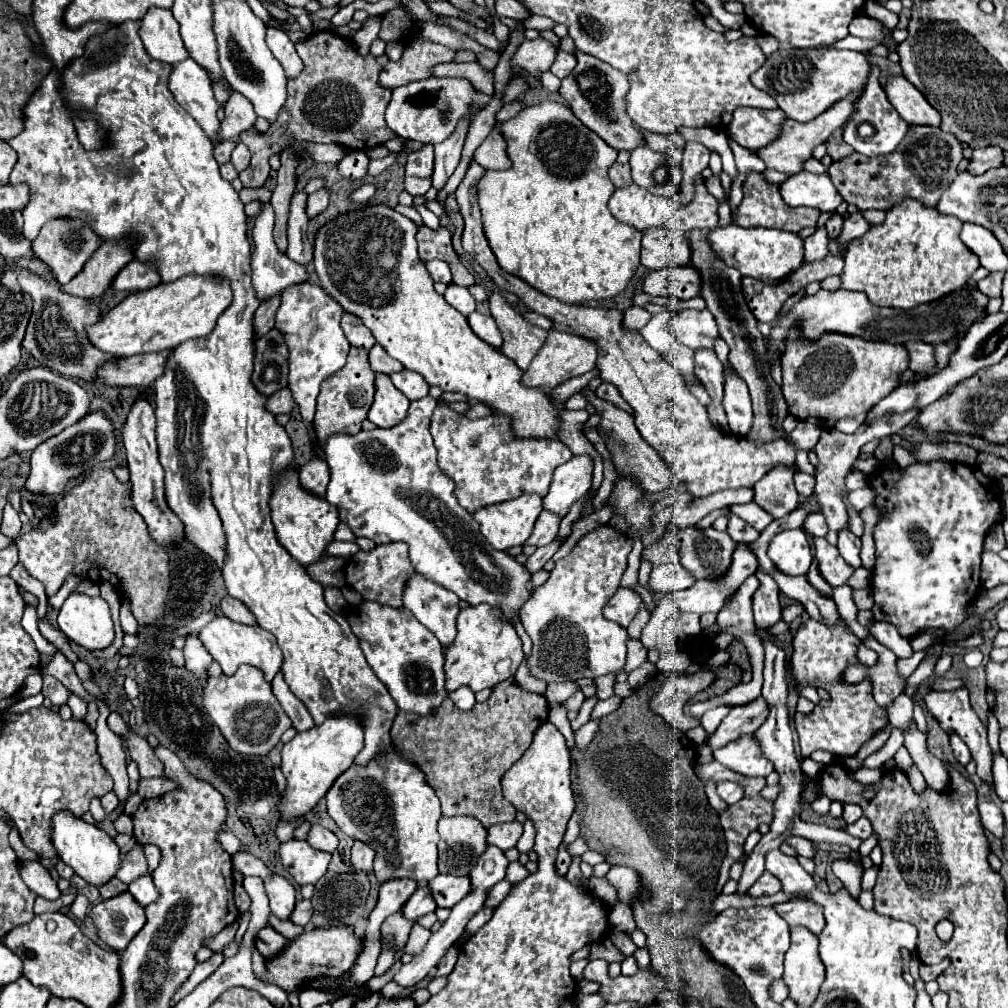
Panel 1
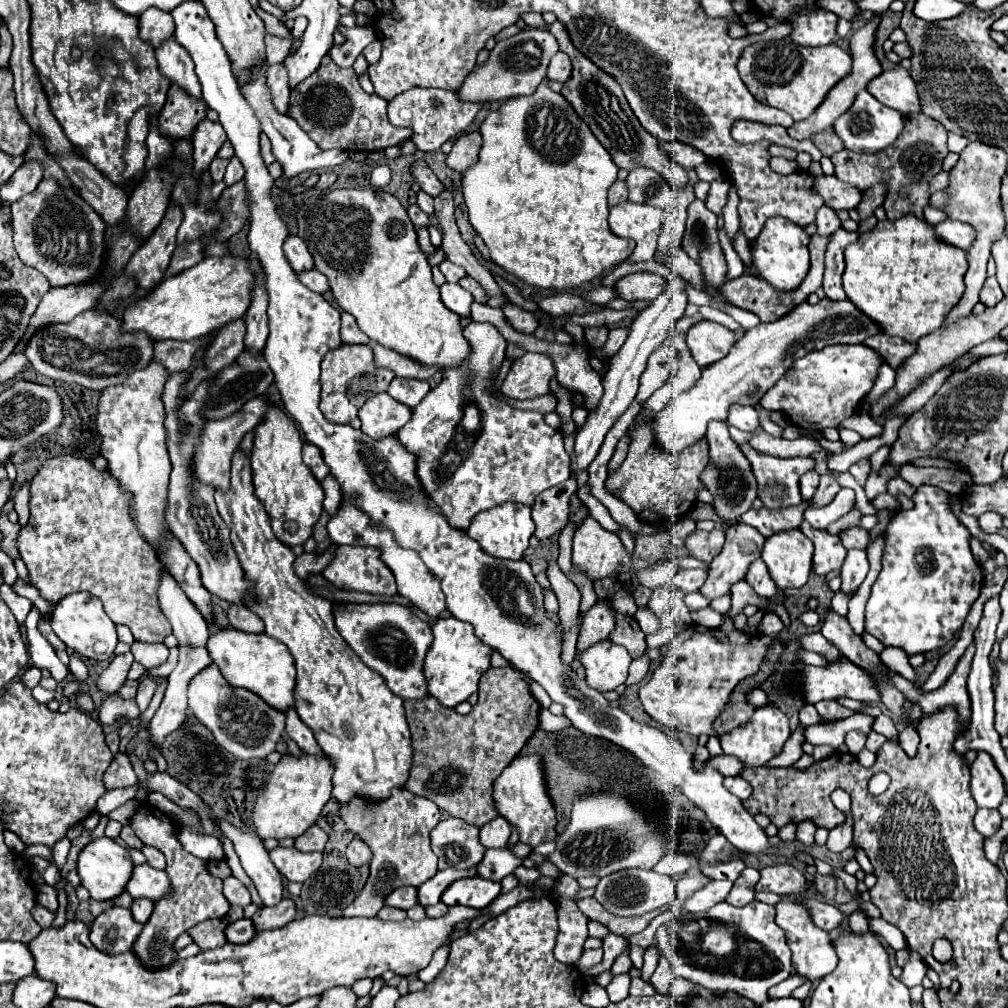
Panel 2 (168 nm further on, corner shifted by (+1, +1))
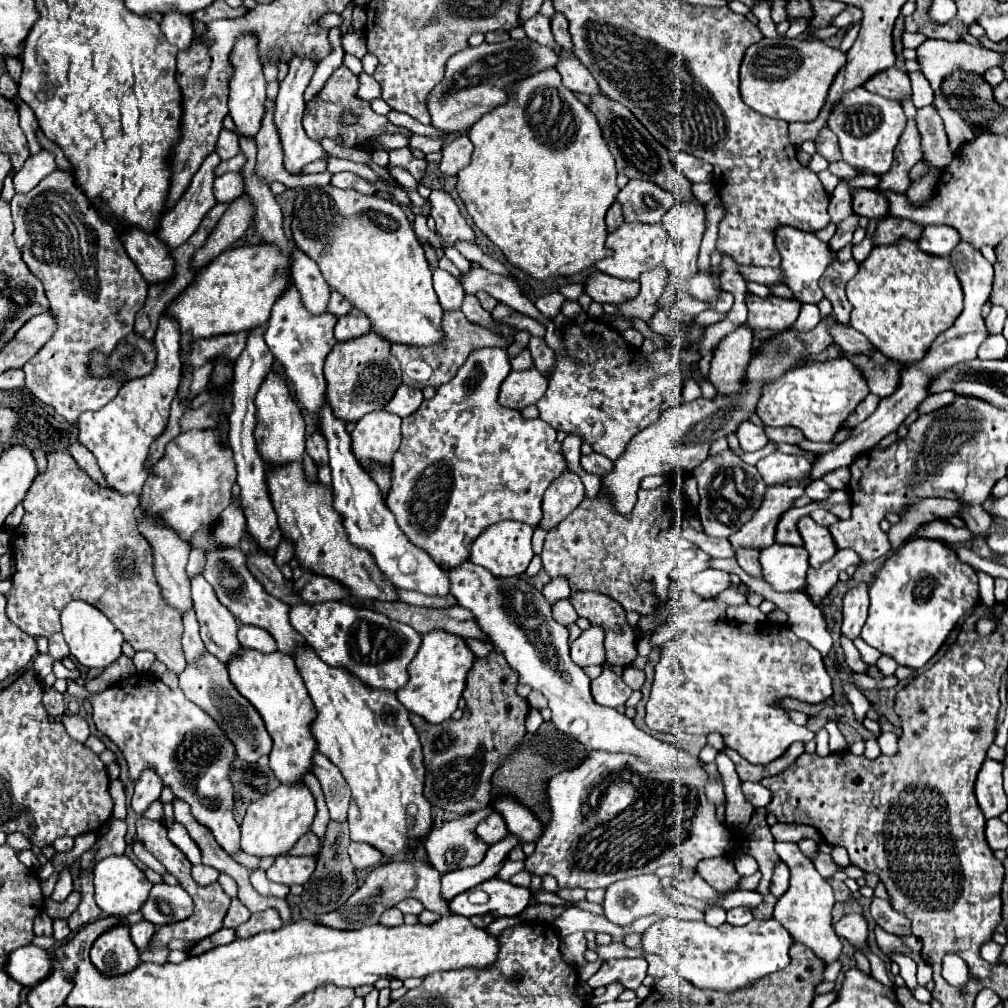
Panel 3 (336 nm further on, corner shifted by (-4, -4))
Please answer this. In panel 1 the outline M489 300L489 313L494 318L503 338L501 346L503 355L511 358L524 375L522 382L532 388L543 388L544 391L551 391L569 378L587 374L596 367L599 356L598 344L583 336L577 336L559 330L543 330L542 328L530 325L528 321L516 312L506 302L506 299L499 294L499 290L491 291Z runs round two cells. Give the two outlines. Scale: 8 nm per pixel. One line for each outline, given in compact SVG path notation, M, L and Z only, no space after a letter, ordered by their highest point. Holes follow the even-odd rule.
M499 290L491 291L488 300L489 313L503 338L503 355L511 358L521 370L526 370L546 341L547 331L530 325L521 313L509 306Z
M554 329L548 330L546 341L542 348L530 363L530 367L523 370L522 382L527 384L528 387L543 388L544 391L551 391L569 378L590 372L596 367L598 356L598 344L593 341L568 332L560 332Z

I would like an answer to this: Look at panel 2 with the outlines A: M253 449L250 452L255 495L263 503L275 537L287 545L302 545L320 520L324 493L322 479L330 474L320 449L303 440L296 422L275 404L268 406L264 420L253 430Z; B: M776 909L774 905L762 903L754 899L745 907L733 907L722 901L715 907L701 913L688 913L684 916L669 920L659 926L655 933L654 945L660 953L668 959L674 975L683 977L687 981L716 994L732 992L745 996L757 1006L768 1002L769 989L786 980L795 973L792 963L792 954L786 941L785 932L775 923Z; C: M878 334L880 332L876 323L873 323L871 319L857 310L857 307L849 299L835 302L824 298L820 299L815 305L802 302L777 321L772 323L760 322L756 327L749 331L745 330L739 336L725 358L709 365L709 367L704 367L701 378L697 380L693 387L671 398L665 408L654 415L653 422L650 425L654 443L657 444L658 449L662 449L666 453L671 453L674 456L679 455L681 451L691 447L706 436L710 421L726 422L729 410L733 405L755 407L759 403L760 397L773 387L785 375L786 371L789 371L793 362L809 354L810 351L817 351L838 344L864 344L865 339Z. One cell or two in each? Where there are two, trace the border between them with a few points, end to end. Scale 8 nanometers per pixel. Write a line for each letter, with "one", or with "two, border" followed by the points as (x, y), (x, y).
A: two, border (305, 441), (301, 450), (302, 461), (320, 482)
B: one
C: one

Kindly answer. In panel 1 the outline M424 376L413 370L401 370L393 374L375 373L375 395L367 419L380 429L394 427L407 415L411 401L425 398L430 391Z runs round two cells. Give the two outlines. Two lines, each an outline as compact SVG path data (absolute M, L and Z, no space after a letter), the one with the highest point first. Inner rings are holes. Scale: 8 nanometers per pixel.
M405 369L389 374L389 376L394 387L398 388L398 391L402 392L407 399L414 401L428 396L431 387L424 380L424 376L418 372Z
M375 373L375 395L367 416L370 422L373 422L380 429L392 428L404 419L410 404L411 400L407 399L402 392L398 391L398 388L394 387L389 375Z

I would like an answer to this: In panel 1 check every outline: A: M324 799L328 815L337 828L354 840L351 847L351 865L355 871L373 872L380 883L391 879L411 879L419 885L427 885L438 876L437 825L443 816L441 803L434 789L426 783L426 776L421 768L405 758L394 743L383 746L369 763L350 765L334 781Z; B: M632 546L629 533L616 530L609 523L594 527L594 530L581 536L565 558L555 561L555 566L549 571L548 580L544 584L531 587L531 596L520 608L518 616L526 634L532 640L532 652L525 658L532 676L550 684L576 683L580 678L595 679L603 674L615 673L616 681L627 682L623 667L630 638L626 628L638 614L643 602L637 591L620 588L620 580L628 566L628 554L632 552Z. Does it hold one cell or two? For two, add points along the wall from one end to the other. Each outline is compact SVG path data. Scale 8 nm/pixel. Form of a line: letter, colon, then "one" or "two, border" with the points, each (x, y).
A: two, border (354, 841), (364, 841), (373, 849), (373, 871)
B: two, border (620, 588), (607, 600), (603, 606), (602, 614), (608, 619), (619, 623), (625, 629)

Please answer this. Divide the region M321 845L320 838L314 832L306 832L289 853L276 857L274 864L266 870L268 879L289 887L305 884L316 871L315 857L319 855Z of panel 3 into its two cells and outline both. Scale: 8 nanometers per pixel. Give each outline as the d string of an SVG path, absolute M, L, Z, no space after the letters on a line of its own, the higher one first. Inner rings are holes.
M312 831L306 832L306 835L302 836L289 853L291 856L311 856L316 857L319 855L319 850L321 850L320 838L314 834Z
M286 853L275 860L266 870L268 879L289 887L308 882L317 867L317 859L311 856L291 856L290 853Z

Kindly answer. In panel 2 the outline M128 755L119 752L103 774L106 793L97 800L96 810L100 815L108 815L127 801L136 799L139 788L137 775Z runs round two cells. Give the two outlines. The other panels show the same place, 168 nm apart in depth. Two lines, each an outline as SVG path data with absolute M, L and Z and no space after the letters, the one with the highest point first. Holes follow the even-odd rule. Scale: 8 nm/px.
M119 752L114 756L113 762L103 774L106 790L130 787L130 785L138 783L137 775L135 775L136 773L131 765L128 755Z
M138 782L130 785L130 787L106 790L106 793L97 800L97 813L100 813L100 815L108 815L108 813L111 813L117 807L121 807L121 805L127 803L127 801L136 799L139 788L141 788L141 785Z

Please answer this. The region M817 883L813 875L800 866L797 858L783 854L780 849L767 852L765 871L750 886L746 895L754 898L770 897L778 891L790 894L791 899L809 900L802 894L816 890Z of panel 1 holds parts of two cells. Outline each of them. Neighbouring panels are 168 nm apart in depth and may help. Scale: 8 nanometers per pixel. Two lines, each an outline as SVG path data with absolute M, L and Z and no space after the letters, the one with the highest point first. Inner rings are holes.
M780 849L767 852L765 871L780 880L781 891L790 894L791 899L809 900L802 894L808 894L817 888L815 878L800 866L797 858L786 856Z
M764 871L762 876L750 886L749 891L746 891L746 895L754 898L770 897L778 891L781 891L780 880L773 874L770 874L770 872Z

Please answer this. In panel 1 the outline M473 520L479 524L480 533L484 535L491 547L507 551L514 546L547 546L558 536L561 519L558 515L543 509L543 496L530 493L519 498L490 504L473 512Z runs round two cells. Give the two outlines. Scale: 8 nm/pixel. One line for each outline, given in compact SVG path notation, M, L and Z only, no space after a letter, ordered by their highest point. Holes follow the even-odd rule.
M530 493L519 498L506 500L498 504L490 504L473 512L473 520L479 524L480 533L484 535L491 547L499 551L507 551L514 546L523 546L532 534L537 520L543 510L543 496Z
M543 509L525 546L535 546L537 549L552 543L558 536L560 522L558 515Z

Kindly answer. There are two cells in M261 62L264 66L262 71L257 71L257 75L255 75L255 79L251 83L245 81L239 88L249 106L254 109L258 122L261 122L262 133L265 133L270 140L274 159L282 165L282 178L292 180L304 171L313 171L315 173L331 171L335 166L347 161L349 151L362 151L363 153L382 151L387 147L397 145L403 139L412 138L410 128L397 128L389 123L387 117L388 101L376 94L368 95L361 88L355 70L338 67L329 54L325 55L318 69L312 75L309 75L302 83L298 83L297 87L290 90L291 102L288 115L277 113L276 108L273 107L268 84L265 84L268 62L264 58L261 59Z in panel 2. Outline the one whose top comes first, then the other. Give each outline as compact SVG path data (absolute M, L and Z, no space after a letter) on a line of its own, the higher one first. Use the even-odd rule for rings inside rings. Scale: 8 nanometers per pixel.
M325 55L312 75L290 90L288 116L295 119L299 127L321 150L382 151L397 145L403 139L412 138L410 128L395 127L387 117L388 101L378 95L368 95L352 68L338 67L333 59Z
M264 58L261 59L261 62L264 66L262 71L257 71L257 75L255 75L255 79L251 83L245 81L239 88L240 93L243 94L249 106L254 109L258 122L261 122L262 133L265 133L270 140L274 159L282 165L282 178L292 180L304 171L313 171L315 173L331 171L335 166L347 161L349 152L344 150L321 150L309 135L306 135L305 131L299 127L295 119L290 118L288 115L277 113L276 108L273 107L268 84L265 84L268 62Z

